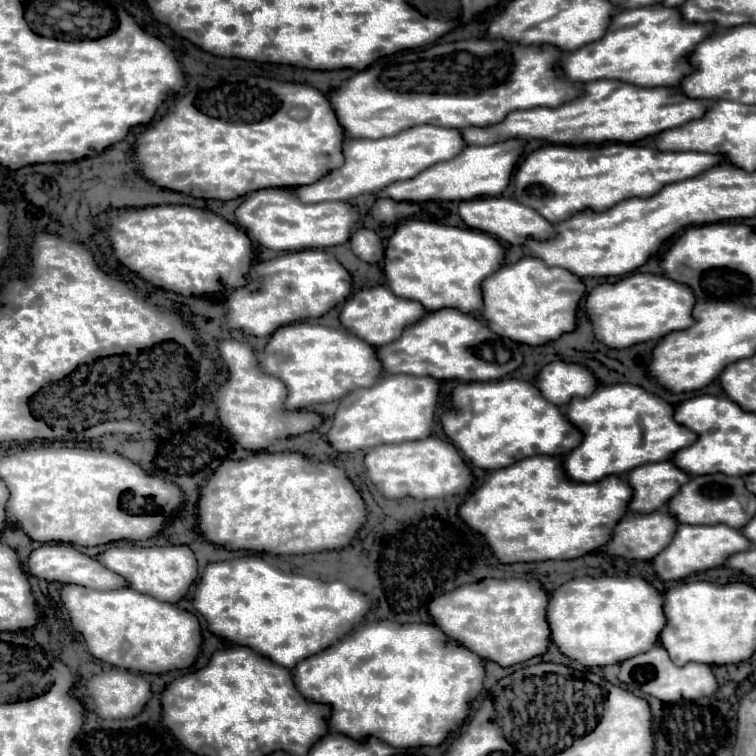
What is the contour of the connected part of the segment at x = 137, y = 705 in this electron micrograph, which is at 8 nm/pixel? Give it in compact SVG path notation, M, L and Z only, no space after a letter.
M118 667L94 675L86 687L102 719L136 717L152 699L152 687L142 675Z

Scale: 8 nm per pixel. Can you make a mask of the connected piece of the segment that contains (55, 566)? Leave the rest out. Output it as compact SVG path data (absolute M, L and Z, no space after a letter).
M52 543L52 545L42 545L42 547L34 549L28 563L26 563L26 569L32 575L36 575L38 579L58 581L58 583L74 583L74 585L82 585L88 589L122 589L122 587L128 587L128 581L124 577L106 569L98 559L84 555L78 549L64 545L64 543Z

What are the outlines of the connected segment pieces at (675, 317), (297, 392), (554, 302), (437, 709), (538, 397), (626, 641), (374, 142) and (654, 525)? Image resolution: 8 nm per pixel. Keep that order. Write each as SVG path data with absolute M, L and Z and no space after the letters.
M632 273L618 283L598 285L586 299L586 313L598 341L612 349L624 349L642 341L662 339L672 331L688 329L694 325L694 303L694 291L684 283L654 273Z
M296 323L280 327L266 349L258 355L260 367L282 379L288 387L288 409L306 409L318 403L338 401L346 393L360 387L370 387L382 377L382 363L378 361L376 347L368 345L360 337L354 337L346 329L334 329L324 325Z
M522 257L518 263L504 265L484 281L484 307L480 317L502 337L526 345L546 345L576 329L576 313L584 289L582 279L568 269L548 267L538 257Z
M372 621L372 623L364 623L360 625L356 631L352 631L348 637L340 639L338 643L334 643L332 647L324 649L318 655L312 655L304 661L300 661L294 669L294 683L298 687L298 691L316 703L328 703L332 707L332 717L330 717L330 729L336 733L344 733L348 737L354 739L366 739L370 735L376 735L380 741L386 741L388 745L394 747L424 747L424 745L442 745L444 739L456 731L458 727L464 725L468 711L472 707L472 703L476 701L476 697L482 691L484 685L484 659L478 657L476 653L472 653L470 649L462 647L460 643L452 641L448 635L444 635L440 631L440 627L436 627L434 623L392 623L392 621Z
M522 379L464 383L452 393L452 403L442 415L448 439L480 469L502 469L532 455L564 457L580 445L584 433L568 421L560 407L550 405L538 387Z
M580 577L550 595L548 623L558 649L584 667L602 667L650 651L666 625L662 593L642 577Z
M416 125L394 137L384 139L346 139L344 143L344 165L330 171L320 181L296 187L296 195L306 203L318 201L350 201L362 193L376 193L396 181L408 181L432 167L434 163L442 163L454 159L464 149L462 131L450 127L436 125Z
M668 511L628 513L616 527L614 537L604 547L608 555L626 559L654 559L674 537L678 521Z

